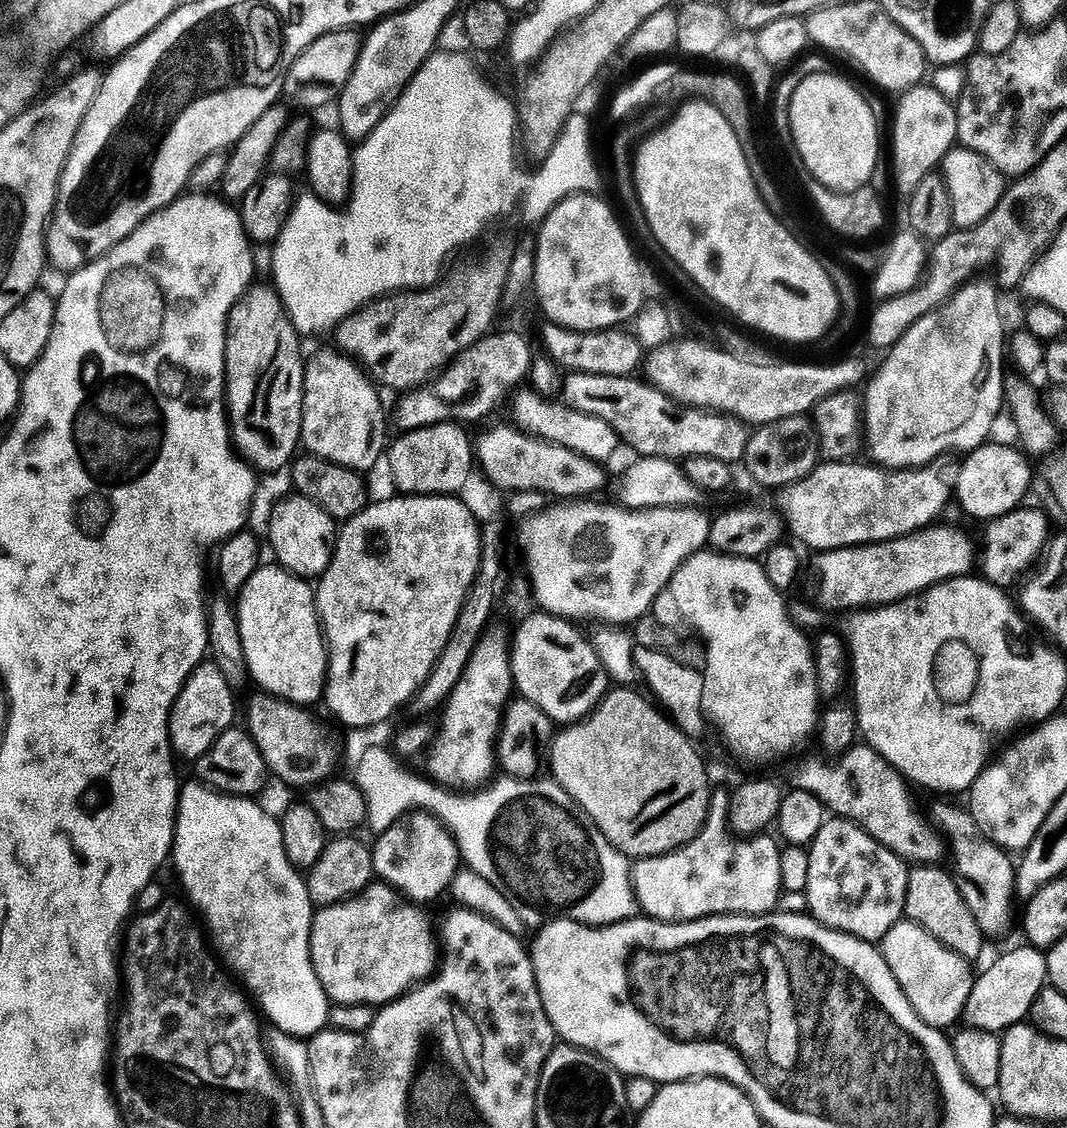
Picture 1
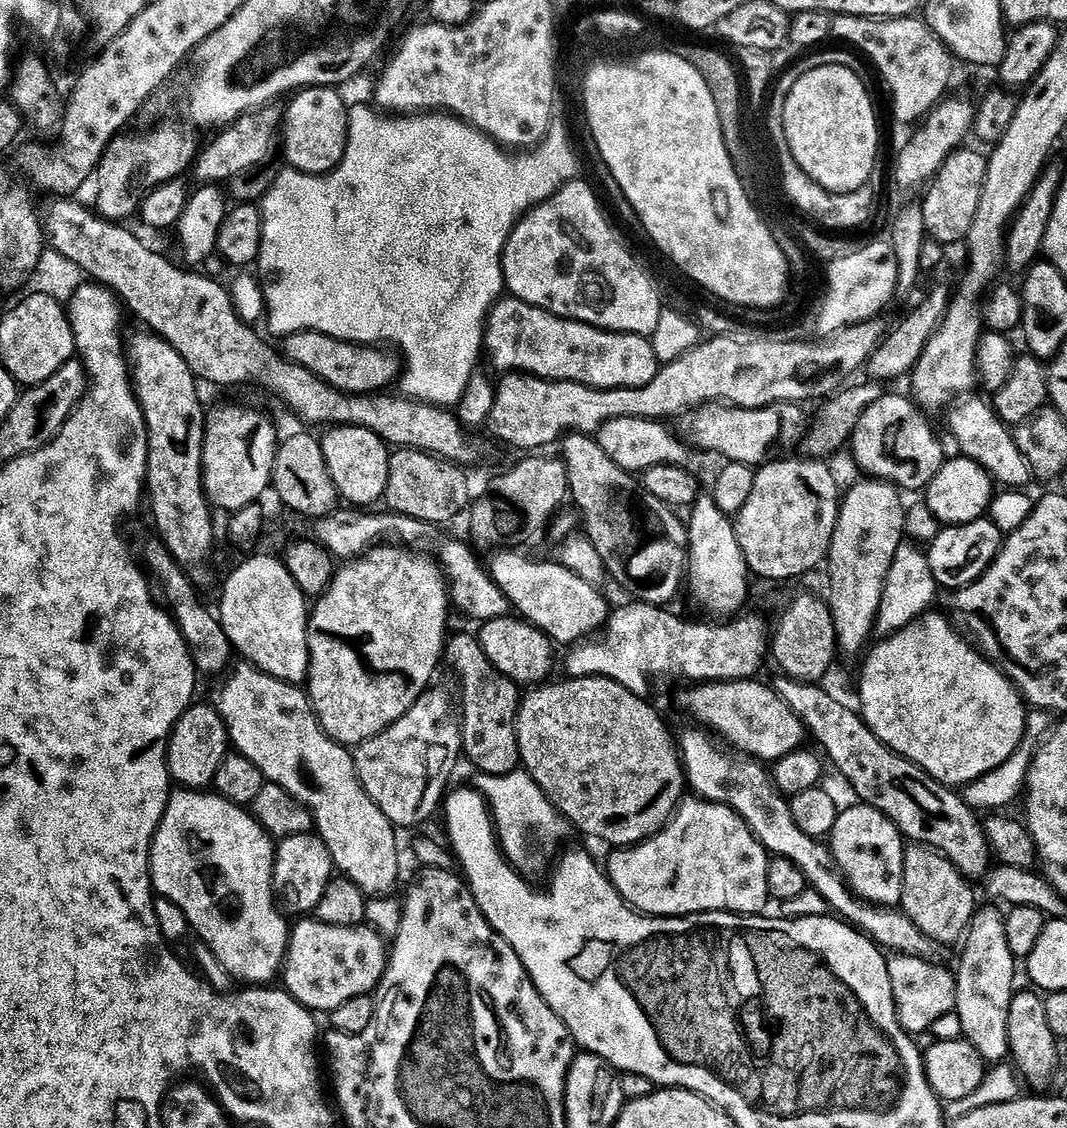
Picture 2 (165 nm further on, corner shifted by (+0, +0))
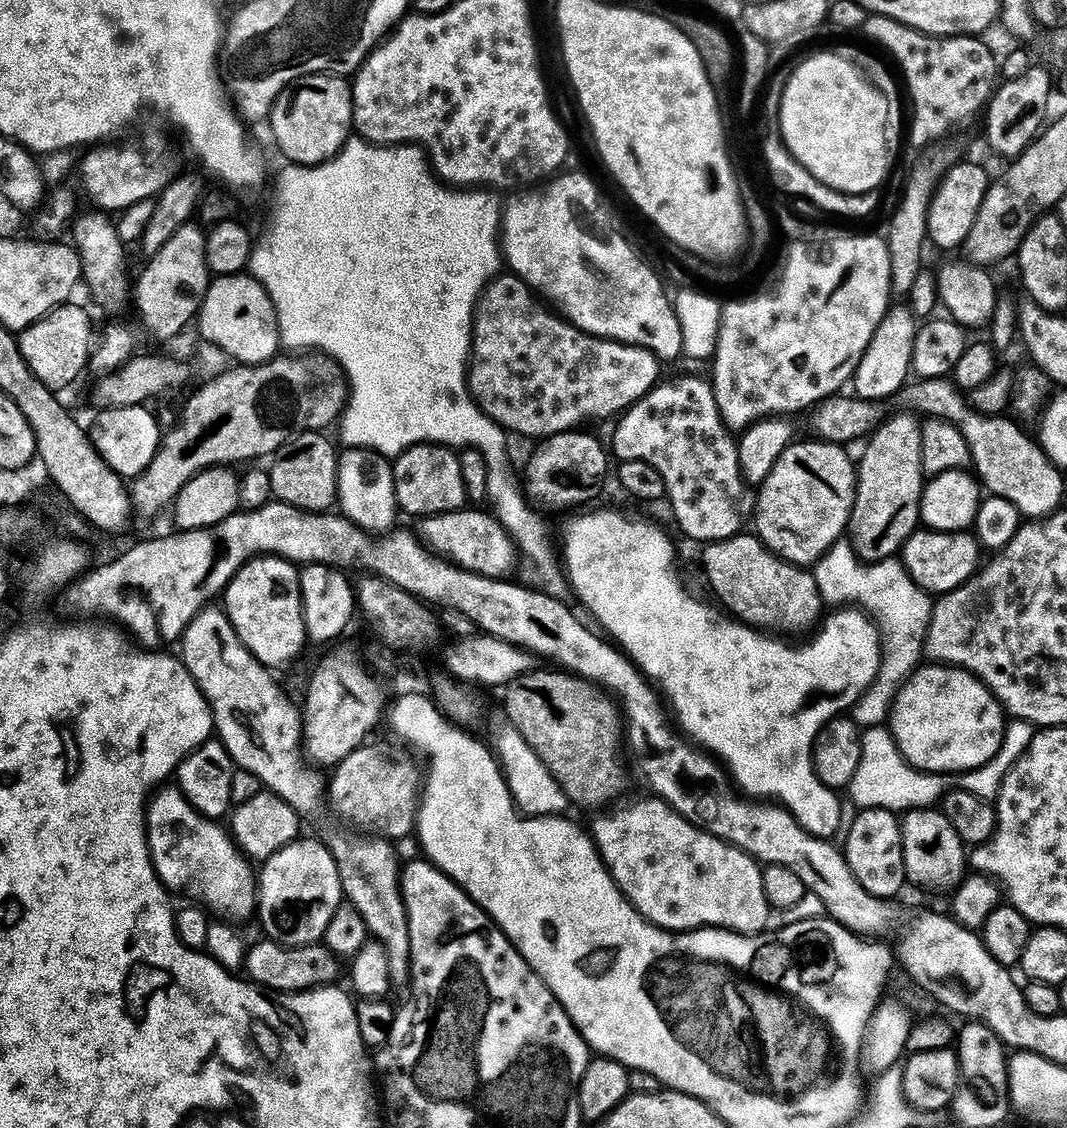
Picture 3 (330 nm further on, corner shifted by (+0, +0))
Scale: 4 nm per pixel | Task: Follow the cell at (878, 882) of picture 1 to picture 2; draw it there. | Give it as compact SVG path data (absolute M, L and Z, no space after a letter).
M863 802L839 813L830 837L830 847L836 866L844 875L853 896L866 904L875 904L877 908L896 908L899 905L906 841L898 826L894 826L886 814Z

